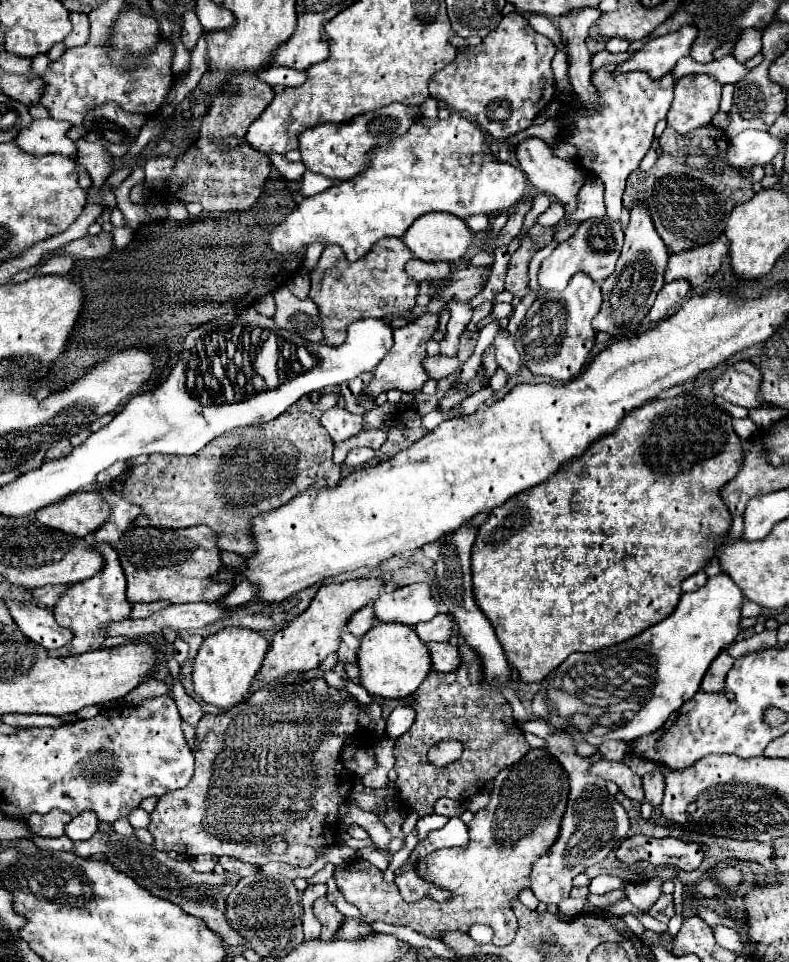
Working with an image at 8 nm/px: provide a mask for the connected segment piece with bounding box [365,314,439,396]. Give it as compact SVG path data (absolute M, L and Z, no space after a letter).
M423 314L413 324L407 324L403 328L397 328L393 332L393 346L391 352L381 360L381 366L377 366L373 380L365 388L365 392L377 396L381 392L387 392L391 388L399 388L403 392L419 392L423 382L429 378L423 362L427 358L427 342L433 338L433 334L439 328L439 316L437 314Z

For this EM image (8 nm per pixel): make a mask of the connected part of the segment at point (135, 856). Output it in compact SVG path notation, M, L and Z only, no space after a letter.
M97 832L91 840L85 842L77 842L73 846L73 852L77 856L89 858L93 854L105 854L109 864L113 864L119 872L127 874L129 878L133 878L139 886L147 888L149 892L153 892L159 898L165 898L173 904L177 904L183 912L197 916L201 920L205 920L205 924L221 934L221 938L229 944L229 946L249 946L247 940L233 930L233 926L229 924L227 916L225 916L225 904L227 904L227 896L231 894L231 890L237 886L237 882L241 880L239 874L235 872L225 872L225 874L217 874L217 872L195 872L193 866L185 860L173 860L167 856L167 852L159 852L153 846L147 846L143 842L139 842L135 836L133 838L125 838L121 834L101 834Z

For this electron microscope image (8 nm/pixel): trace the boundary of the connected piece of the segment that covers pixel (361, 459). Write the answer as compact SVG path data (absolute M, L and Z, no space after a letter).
M355 448L355 450L351 450L351 452L347 454L345 466L349 466L349 468L359 468L359 466L367 464L367 462L373 460L373 458L375 458L375 452L373 452L371 448Z

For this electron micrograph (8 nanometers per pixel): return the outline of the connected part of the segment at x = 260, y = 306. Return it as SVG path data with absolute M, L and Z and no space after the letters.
M267 294L265 298L261 298L257 304L255 304L255 310L263 316L273 316L275 314L275 302L273 302L273 296Z

